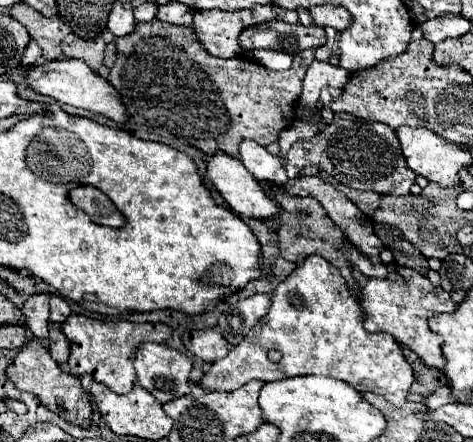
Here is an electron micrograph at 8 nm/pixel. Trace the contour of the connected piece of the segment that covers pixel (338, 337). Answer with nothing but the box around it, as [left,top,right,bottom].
[200,256,414,406]

